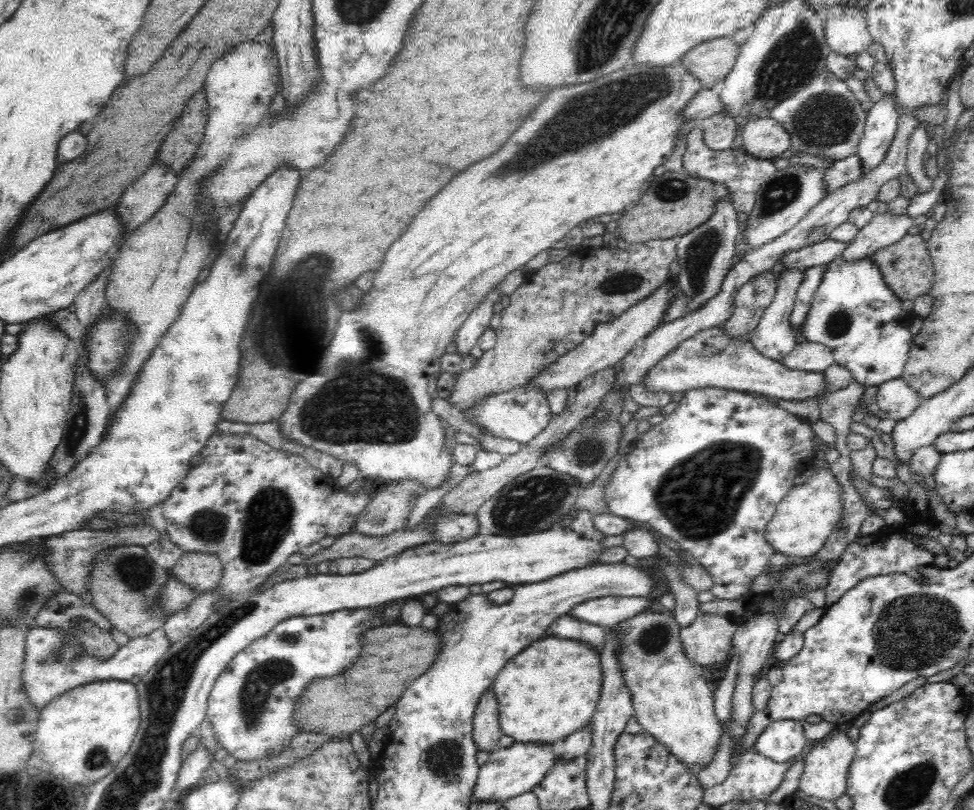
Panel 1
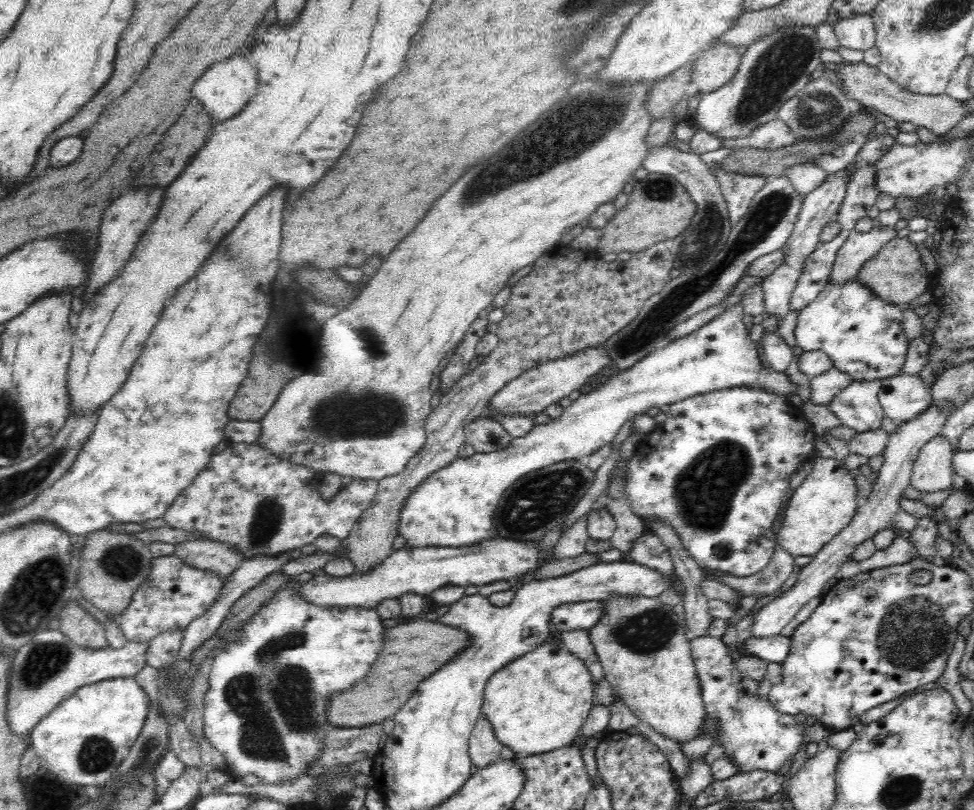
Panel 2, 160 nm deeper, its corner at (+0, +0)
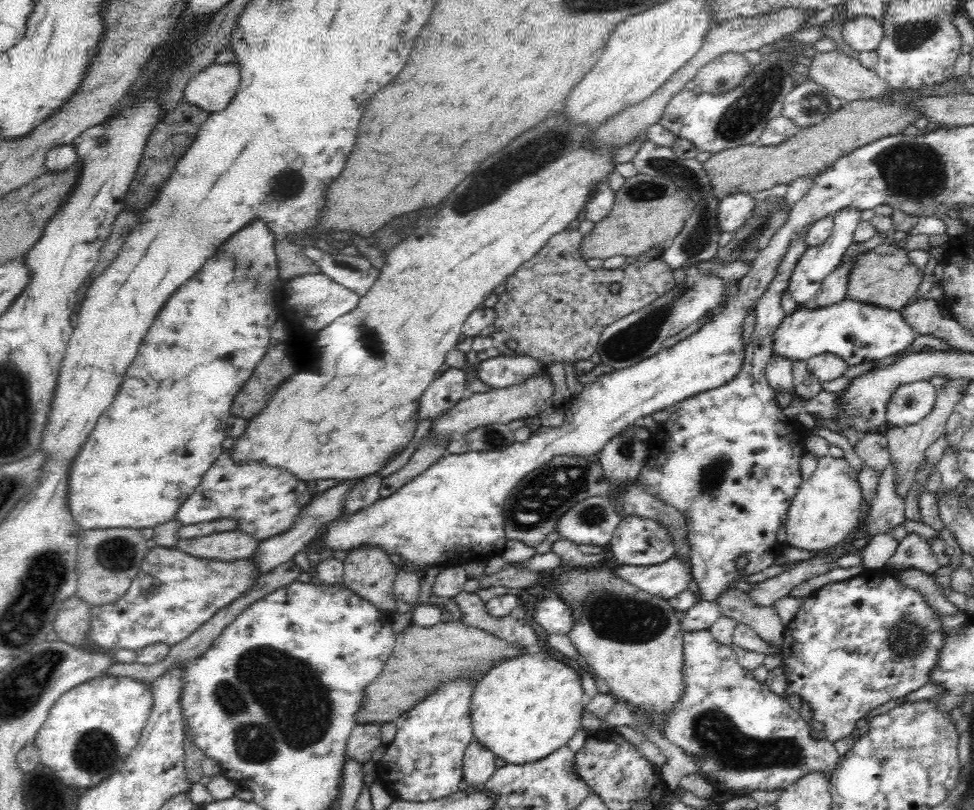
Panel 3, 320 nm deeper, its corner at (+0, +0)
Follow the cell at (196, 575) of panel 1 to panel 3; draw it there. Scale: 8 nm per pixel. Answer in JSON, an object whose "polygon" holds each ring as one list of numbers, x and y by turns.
{"polygon":[[240,530,213,533,209,536,184,538,178,541,178,550,200,559,217,559,221,562,250,559,262,541]]}

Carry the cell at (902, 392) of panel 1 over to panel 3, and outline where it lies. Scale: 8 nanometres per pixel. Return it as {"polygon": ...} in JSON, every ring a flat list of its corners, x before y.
{"polygon":[[930,381,900,385,887,404,889,426,905,427,920,422,934,408,936,388]]}

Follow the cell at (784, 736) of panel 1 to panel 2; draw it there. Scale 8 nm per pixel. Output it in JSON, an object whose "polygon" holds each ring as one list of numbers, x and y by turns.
{"polygon":[[708,634,689,641,696,677,700,685,704,718,694,737,708,735,712,745,723,746,722,757,736,765,736,773,766,771,777,773,796,754,806,729,792,714,784,714,770,704,769,699,757,694,746,694,740,682,744,679,737,669,734,649,728,648,718,637]]}

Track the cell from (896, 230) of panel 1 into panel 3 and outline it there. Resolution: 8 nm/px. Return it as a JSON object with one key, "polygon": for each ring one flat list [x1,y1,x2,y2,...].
{"polygon":[[852,258,850,261,842,263,822,281,820,290,808,302,805,302,807,310,822,310,845,299,846,282,848,274,850,274,850,266,854,264,854,260,855,258]]}

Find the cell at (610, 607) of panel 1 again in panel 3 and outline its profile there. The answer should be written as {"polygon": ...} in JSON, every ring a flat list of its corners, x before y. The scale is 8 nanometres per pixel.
{"polygon":[[550,596,534,603,532,619,547,634,566,634,574,622,570,607]]}

